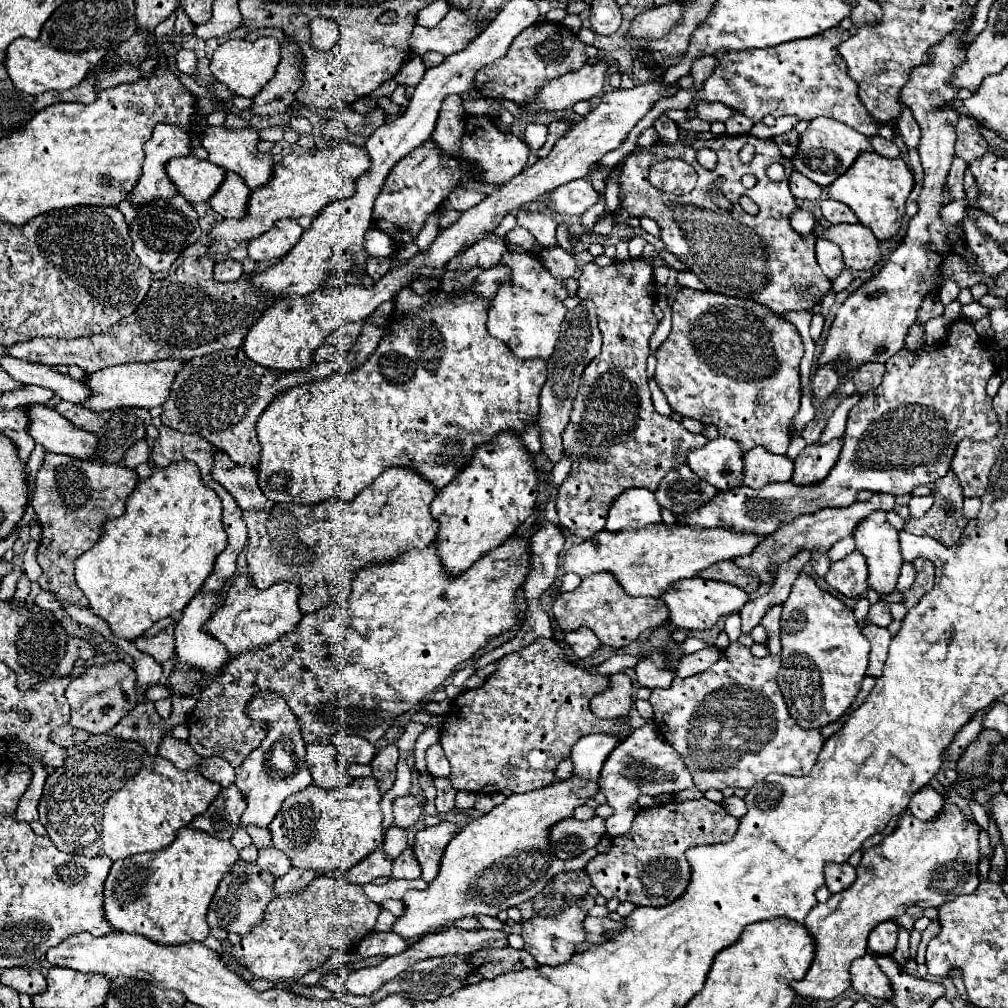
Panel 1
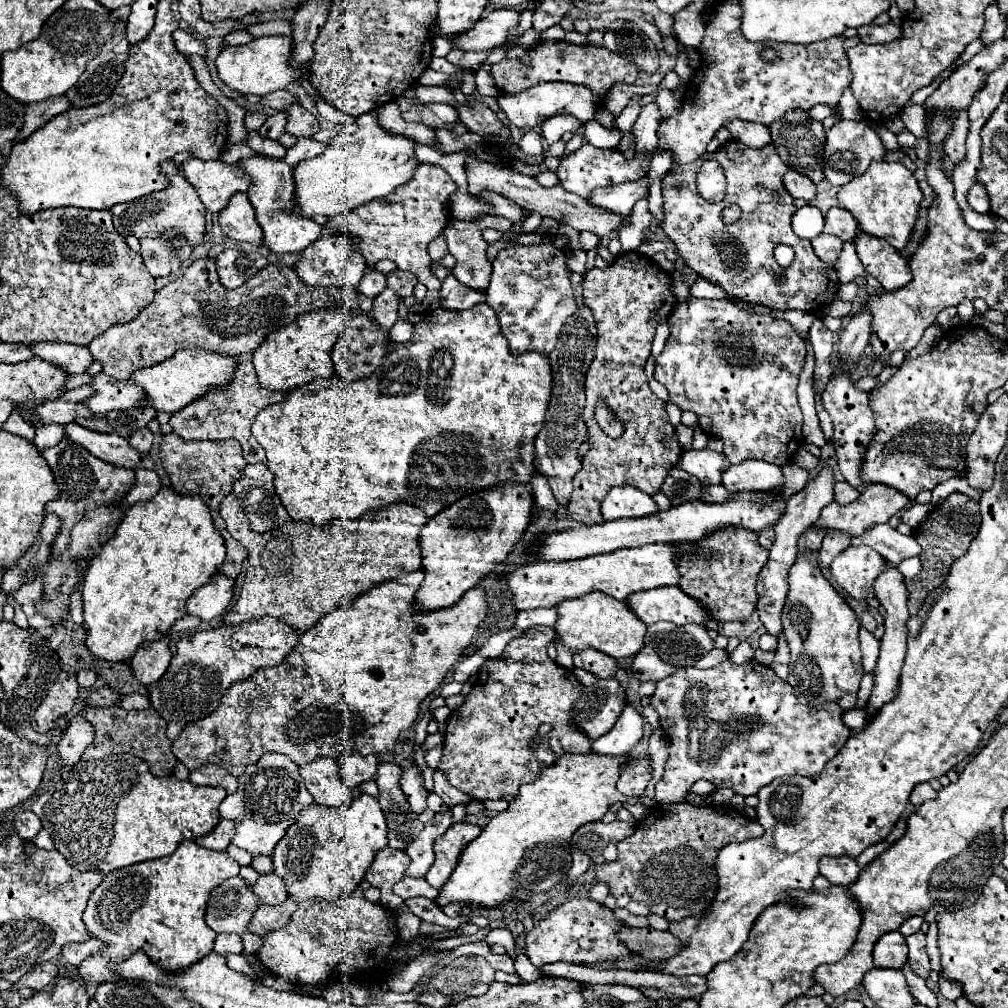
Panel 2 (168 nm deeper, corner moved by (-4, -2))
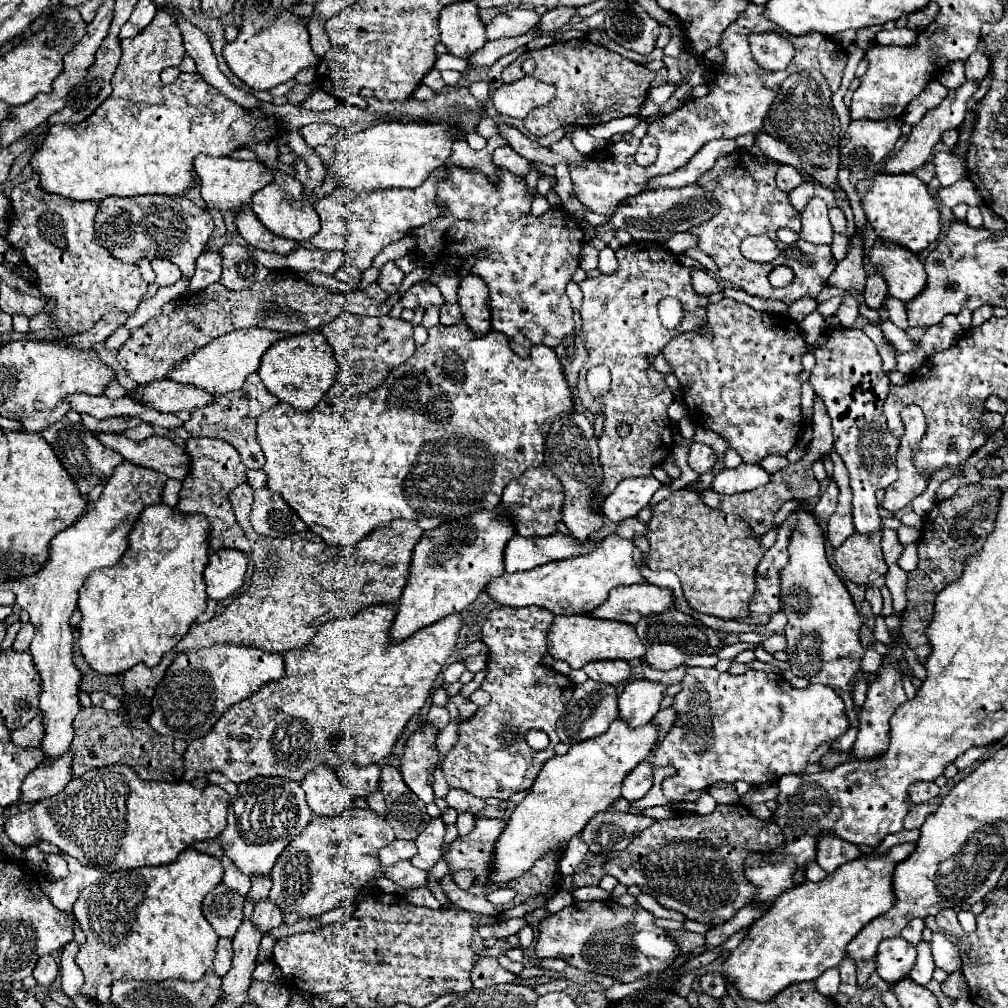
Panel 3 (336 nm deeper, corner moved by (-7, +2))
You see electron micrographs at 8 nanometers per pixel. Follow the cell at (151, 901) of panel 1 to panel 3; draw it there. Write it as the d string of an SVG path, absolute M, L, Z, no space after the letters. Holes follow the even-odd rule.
M186 849L170 865L140 867L128 871L114 871L102 879L102 883L86 887L74 903L74 915L80 923L86 943L80 945L76 965L82 969L84 985L82 995L96 1003L112 1003L110 987L120 979L142 979L142 981L166 981L184 979L198 981L212 967L218 935L202 915L202 899L222 881L224 869L218 859L202 855L194 849Z

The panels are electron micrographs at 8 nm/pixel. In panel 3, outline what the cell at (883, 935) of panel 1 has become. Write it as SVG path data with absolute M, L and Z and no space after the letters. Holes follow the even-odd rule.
M884 939L876 953L876 973L890 985L908 977L916 963L916 949L906 939Z

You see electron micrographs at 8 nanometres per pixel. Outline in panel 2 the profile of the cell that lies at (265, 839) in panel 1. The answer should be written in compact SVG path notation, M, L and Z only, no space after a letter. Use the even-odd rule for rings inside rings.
M257 855L257 857L253 857L253 861L251 861L251 865L259 871L259 873L271 873L273 871L273 863L271 863L273 859L269 857L269 855Z

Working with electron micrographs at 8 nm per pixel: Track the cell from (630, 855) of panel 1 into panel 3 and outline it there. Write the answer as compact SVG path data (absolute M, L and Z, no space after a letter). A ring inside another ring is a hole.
M718 805L710 815L680 815L666 821L656 821L648 831L636 835L636 839L614 859L608 859L604 871L616 877L622 885L638 885L642 893L652 895L660 905L680 911L686 919L722 925L732 919L742 907L752 903L756 889L744 875L744 859L748 851L772 853L784 843L784 833L774 821L760 821L750 815L744 805Z

